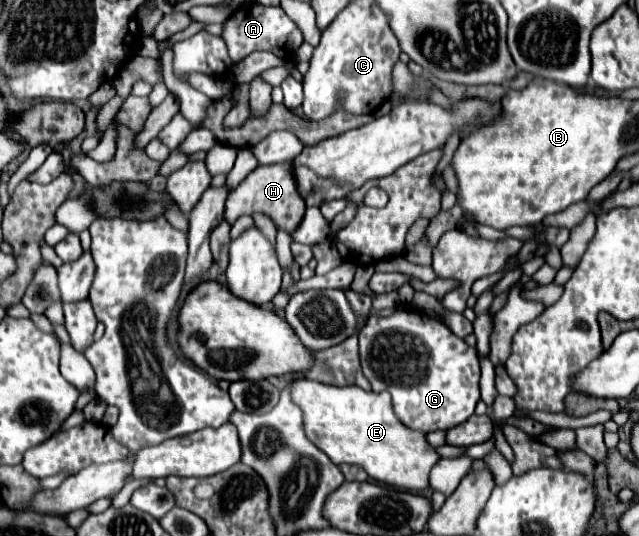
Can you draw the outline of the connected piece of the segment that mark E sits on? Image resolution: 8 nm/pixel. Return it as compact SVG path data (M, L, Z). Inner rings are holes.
M302 379L292 385L292 401L304 413L304 429L308 439L336 465L358 465L370 479L408 491L422 491L430 487L428 475L440 455L426 441L424 431L416 431L400 423L392 409L388 391L374 393L356 385L332 387Z

